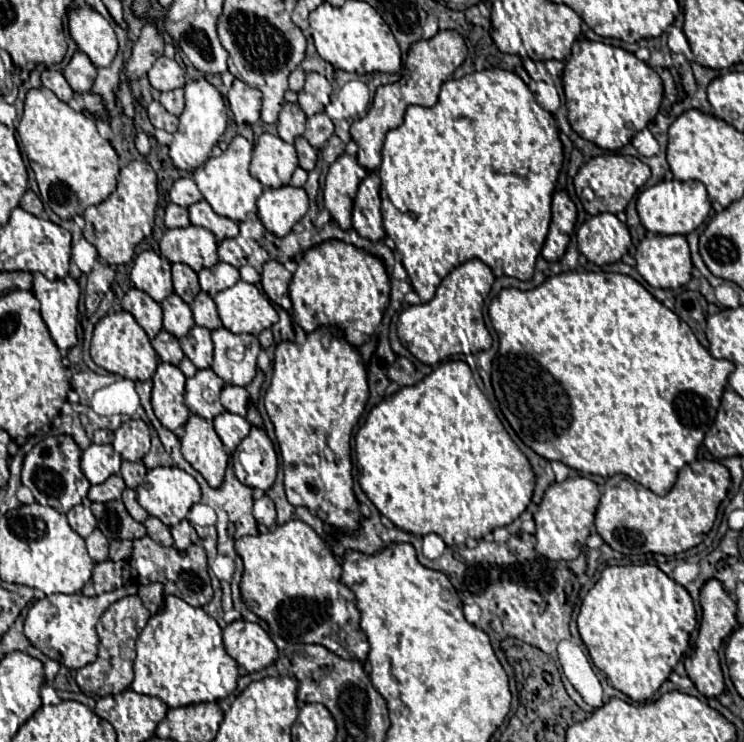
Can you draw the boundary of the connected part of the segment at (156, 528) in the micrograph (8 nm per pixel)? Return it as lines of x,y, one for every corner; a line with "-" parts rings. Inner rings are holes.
149,517
145,523
145,529
147,529
147,535
159,543
161,547
171,547
173,545
173,537
171,537
171,531
169,527
165,527
157,517

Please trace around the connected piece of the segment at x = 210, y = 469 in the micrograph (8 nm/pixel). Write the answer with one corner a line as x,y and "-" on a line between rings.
191,415
187,425
183,427
181,437
181,453
183,457
197,469
209,487
217,489
223,483
225,469
229,463
229,455
225,453
225,447
215,433
213,425
209,421
203,421
203,417

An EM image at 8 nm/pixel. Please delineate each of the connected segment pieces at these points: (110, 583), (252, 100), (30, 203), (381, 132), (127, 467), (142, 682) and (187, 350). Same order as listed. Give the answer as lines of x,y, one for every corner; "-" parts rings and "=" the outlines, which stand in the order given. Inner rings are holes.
109,560
103,561
103,563
96,563
91,578
92,583
89,581
83,587
83,595
95,597
95,595
109,592
123,586
125,582
122,577
123,564
124,561
=
235,79
233,87
227,93
227,99
229,99
229,107
233,111
237,125
243,125
243,123
253,125
255,121
259,121
261,103
263,103
259,89
253,89
253,87
245,85
243,81
=
27,191
27,193
23,195
23,199
21,199
21,209
25,209
27,213
31,213
31,215
35,215
35,217
41,217
41,213
43,213
43,205
41,205
39,197
37,197
33,191
=
439,31
433,39
417,41
411,47
411,51
407,55
407,61
405,61
405,67
401,71
401,79
397,83
379,87
367,115
361,117
359,121
353,121
353,125
351,125
351,139
359,147
357,161
363,169
367,169
369,173
379,169
379,165
381,165
381,145
383,145
385,133
403,123
403,115
405,115
407,107
411,107
411,105
433,107
439,99
441,85
451,79
451,75
465,61
465,57
467,57
465,41
455,31
=
123,461
123,465
121,465
121,477
125,479
125,485
129,489
135,489
143,481
145,473
147,473
147,469
145,469
145,465
141,461
135,461
135,463
=
179,597
165,599
165,611
155,613
137,637
135,679
131,689
141,695
157,697
167,707
179,709
205,701
219,701
237,687
239,667
225,653
221,627
201,607
191,607
=
193,327
189,335
179,339
183,353
193,361
197,369
209,369
213,365
213,341
211,331
203,327

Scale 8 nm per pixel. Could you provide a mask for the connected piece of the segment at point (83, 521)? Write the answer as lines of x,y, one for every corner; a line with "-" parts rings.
81,503
81,505
75,505
69,513
67,513
67,519
69,519
69,525
75,533
79,533
83,539
91,535
91,531
95,529
97,521
89,509
89,505

